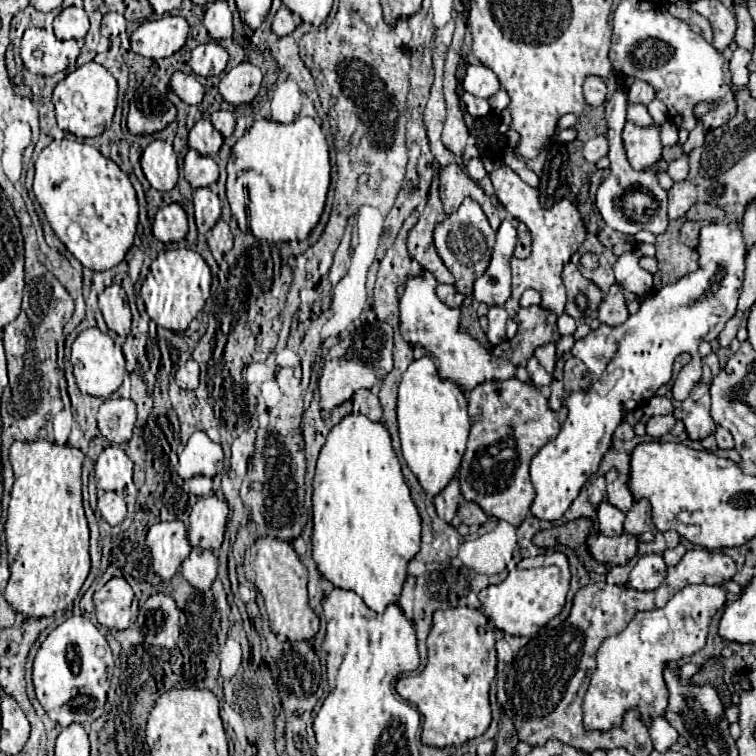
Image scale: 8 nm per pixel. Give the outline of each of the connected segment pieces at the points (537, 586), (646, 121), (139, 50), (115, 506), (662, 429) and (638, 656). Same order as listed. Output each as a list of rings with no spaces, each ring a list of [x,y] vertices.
[[[553,552],[521,560],[508,578],[496,586],[484,588],[478,598],[484,614],[493,626],[510,636],[532,636],[556,618],[566,604],[570,588],[570,566],[566,554]]]
[[[628,102],[628,120],[636,122],[638,126],[650,126],[650,124],[654,124],[654,120],[650,118],[646,106],[644,104],[632,104],[632,102]]]
[[[166,16],[166,18],[160,18],[160,20],[154,20],[154,22],[142,22],[130,36],[130,44],[132,44],[132,50],[144,58],[152,58],[152,60],[158,60],[158,58],[166,58],[166,56],[172,56],[174,52],[178,52],[184,42],[188,38],[188,22],[180,16]]]
[[[100,492],[98,494],[98,510],[110,526],[116,526],[126,516],[126,502],[116,492]]]
[[[652,416],[646,424],[646,434],[652,438],[660,438],[672,430],[674,422],[676,422],[674,416]]]
[[[686,586],[674,594],[666,606],[638,612],[620,634],[608,636],[598,648],[598,668],[584,696],[584,728],[588,732],[620,728],[628,710],[638,710],[646,726],[650,726],[652,718],[662,716],[668,706],[668,686],[664,682],[666,664],[704,648],[710,620],[724,602],[726,592],[720,586]]]

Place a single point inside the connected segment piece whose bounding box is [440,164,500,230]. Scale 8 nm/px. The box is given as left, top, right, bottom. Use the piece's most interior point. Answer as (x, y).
(454, 184)

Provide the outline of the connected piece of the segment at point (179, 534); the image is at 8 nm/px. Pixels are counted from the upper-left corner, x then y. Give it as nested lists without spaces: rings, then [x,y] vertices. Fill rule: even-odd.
[[[182,520],[154,524],[146,536],[146,544],[152,554],[152,566],[162,578],[174,576],[192,548],[188,542],[188,526]]]

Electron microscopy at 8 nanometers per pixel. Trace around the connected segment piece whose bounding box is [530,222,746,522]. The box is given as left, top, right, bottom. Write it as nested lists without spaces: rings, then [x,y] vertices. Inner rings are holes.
[[[712,222],[700,230],[698,240],[696,250],[700,254],[700,266],[696,272],[682,276],[676,284],[662,286],[620,326],[600,324],[600,328],[592,330],[586,338],[576,340],[570,356],[580,358],[588,366],[592,384],[586,390],[566,392],[562,372],[558,372],[556,364],[554,380],[550,384],[550,408],[566,408],[568,416],[558,436],[544,444],[530,464],[530,476],[536,490],[532,514],[536,518],[554,522],[566,514],[586,480],[598,472],[600,460],[612,444],[612,434],[624,422],[624,416],[646,406],[648,400],[656,396],[656,390],[670,382],[672,364],[678,354],[690,352],[692,360],[682,370],[682,376],[686,378],[688,374],[690,378],[686,378],[682,390],[674,392],[674,400],[686,400],[692,386],[700,380],[698,344],[702,340],[714,340],[738,310],[746,270],[746,246],[742,240],[742,222]]]

